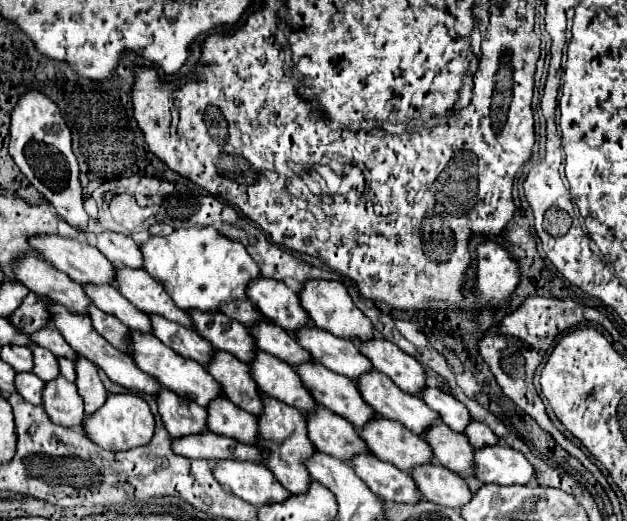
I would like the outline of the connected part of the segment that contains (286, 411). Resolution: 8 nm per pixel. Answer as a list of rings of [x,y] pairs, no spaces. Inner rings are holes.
[[[263,394],[265,410],[259,416],[259,442],[257,446],[269,448],[271,456],[267,460],[267,468],[275,474],[275,478],[291,492],[303,494],[311,484],[311,474],[307,472],[307,460],[315,454],[315,446],[307,436],[307,418],[299,410]]]

